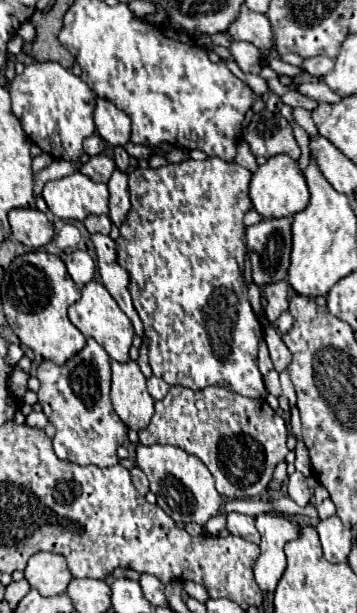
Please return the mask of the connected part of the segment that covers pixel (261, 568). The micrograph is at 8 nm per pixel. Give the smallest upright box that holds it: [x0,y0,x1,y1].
[254,512,302,592]

